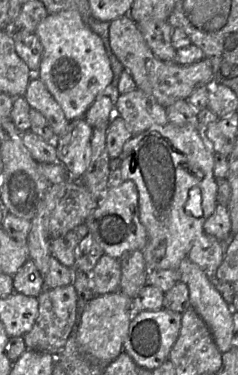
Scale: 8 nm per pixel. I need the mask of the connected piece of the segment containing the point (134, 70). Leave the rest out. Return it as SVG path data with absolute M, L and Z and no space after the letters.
M122 16L109 22L109 42L117 59L133 77L137 88L151 95L163 107L179 100L187 100L196 89L216 83L212 64L205 57L190 65L157 58L146 44L137 23L130 16Z

